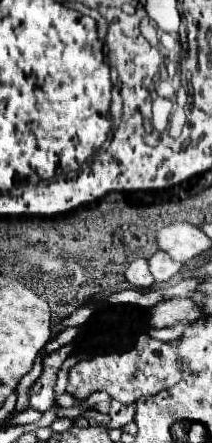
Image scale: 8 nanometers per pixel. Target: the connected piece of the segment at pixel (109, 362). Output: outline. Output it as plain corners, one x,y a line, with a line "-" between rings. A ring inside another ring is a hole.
141,335
135,347
121,355
97,355
89,361
77,363
69,371
67,393
75,399
87,399
95,391
107,391
111,399
121,403
135,403
139,397
155,395
157,391
171,387
179,377
181,367
177,367
175,347
165,341
155,341
149,335

